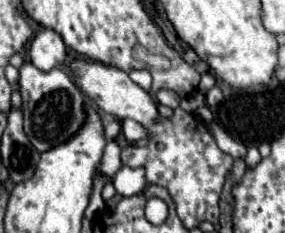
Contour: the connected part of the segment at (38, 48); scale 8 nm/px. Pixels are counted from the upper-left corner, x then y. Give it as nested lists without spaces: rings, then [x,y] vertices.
[[[42,29],[30,45],[30,61],[40,71],[50,71],[64,63],[66,59],[66,45],[52,29]]]

